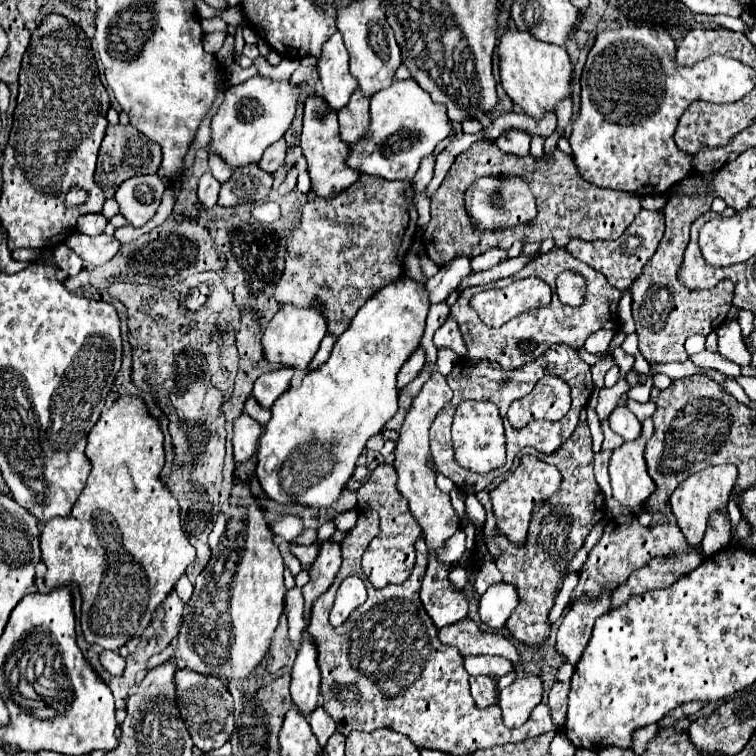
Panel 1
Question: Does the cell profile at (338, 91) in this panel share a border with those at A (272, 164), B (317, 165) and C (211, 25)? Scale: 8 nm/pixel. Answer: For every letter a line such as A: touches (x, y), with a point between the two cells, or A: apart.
A: apart
B: touches (327, 104)
C: apart

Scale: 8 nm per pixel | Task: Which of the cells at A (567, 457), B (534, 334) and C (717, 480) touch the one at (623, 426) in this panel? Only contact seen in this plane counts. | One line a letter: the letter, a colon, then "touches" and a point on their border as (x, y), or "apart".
A: apart
B: apart
C: apart

